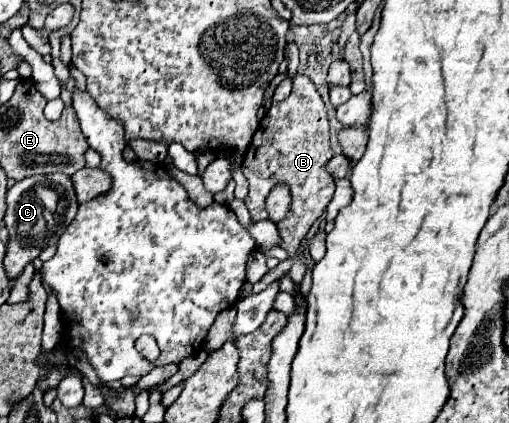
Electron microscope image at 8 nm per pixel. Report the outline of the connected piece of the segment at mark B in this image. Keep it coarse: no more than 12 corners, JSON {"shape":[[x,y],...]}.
{"shape":[[307,76],[267,110],[241,164],[251,222],[277,222],[291,258],[333,198],[325,104]]}

